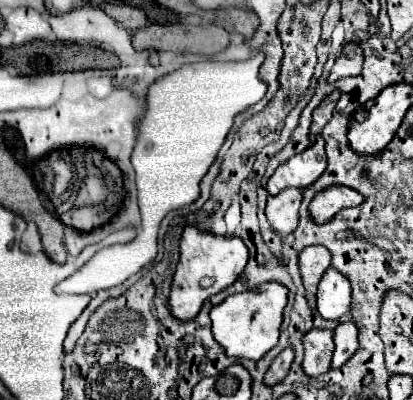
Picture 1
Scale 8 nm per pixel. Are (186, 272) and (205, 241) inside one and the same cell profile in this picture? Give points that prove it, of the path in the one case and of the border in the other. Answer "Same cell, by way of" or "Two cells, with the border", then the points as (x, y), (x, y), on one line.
Same cell, by way of (204, 262)

